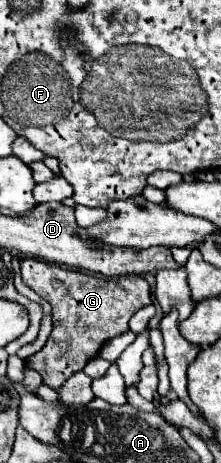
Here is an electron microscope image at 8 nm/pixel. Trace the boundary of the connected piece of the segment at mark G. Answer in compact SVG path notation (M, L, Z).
M32 257L22 259L20 269L22 281L52 305L54 329L46 345L26 359L26 365L38 371L44 383L54 389L62 387L68 381L68 377L72 377L76 371L82 371L84 365L100 353L106 341L128 331L130 317L140 307L152 303L150 285L142 277L102 279L62 269L56 263L46 263Z

